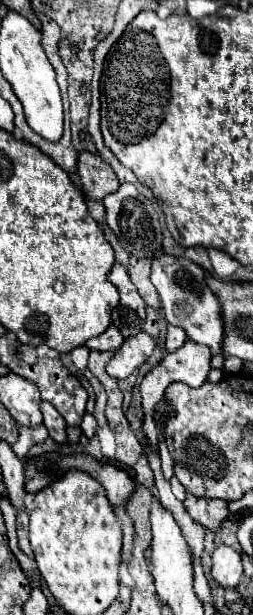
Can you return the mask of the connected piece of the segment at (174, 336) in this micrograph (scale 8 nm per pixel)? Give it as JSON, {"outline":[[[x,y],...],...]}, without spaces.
{"outline":[[[167,325],[167,333],[165,333],[165,351],[167,353],[179,349],[185,341],[187,341],[187,335],[183,335],[183,329]]]}

